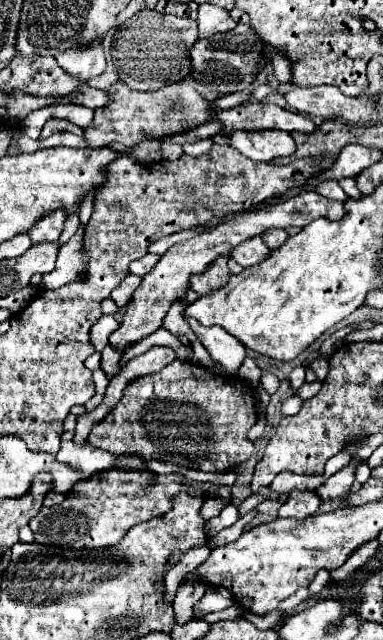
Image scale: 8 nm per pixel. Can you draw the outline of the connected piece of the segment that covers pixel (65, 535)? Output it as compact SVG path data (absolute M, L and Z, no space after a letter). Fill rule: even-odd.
M109 469L79 481L77 489L71 489L63 503L51 507L43 505L41 511L29 521L29 527L35 541L41 545L61 549L105 549L117 545L133 525L167 515L173 509L175 495L183 491L205 497L201 489L183 483L183 473L159 475L147 469Z

